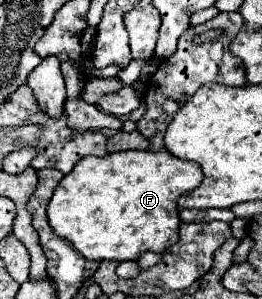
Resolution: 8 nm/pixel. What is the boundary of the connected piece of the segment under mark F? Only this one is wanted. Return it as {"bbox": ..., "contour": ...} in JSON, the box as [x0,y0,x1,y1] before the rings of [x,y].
{"bbox":[48,151,202,261],"contour":[[[118,151],[106,157],[86,157],[74,165],[74,169],[58,183],[50,205],[48,223],[54,233],[66,239],[80,255],[94,261],[134,261],[140,253],[164,253],[178,243],[178,197],[196,189],[202,183],[202,169],[194,161],[184,161],[160,151]]]}

